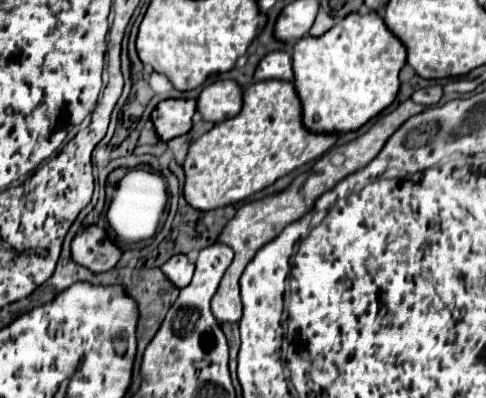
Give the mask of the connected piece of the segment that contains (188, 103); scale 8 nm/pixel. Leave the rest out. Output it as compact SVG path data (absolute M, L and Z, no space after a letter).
M165 99L153 111L155 133L161 141L185 135L191 129L191 117L195 113L195 99Z

